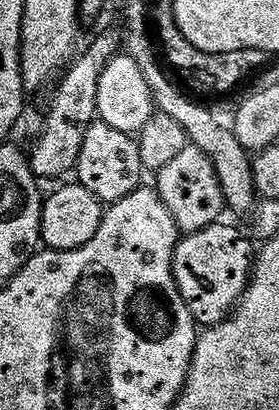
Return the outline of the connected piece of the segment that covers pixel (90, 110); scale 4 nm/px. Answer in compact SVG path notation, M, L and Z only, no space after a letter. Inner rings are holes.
M103 32L81 52L78 53L79 61L77 56L74 63L62 73L63 81L51 100L51 109L47 112L43 133L40 134L35 149L30 149L29 152L31 168L43 182L53 179L54 176L63 176L70 168L72 171L78 165L85 134L89 126L97 120L97 86L101 82L101 74L105 74L105 66L109 66L111 59L121 52L120 33Z

